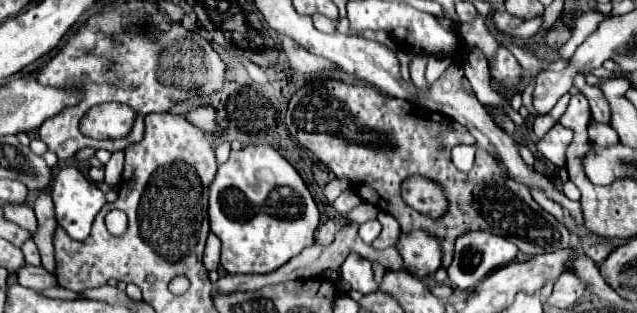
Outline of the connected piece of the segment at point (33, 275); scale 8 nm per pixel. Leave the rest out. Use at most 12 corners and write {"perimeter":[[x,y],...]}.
{"perimeter":[[40,267],[18,271],[18,283],[32,291],[58,287],[58,279]]}

